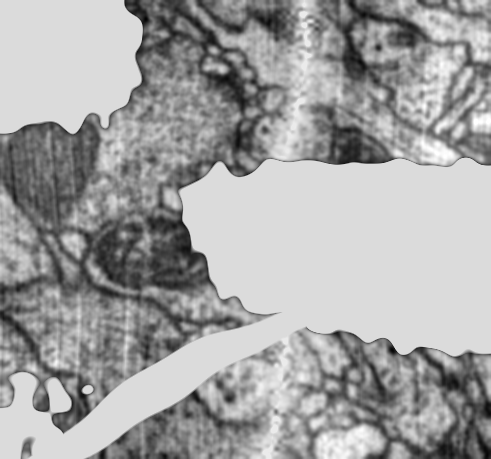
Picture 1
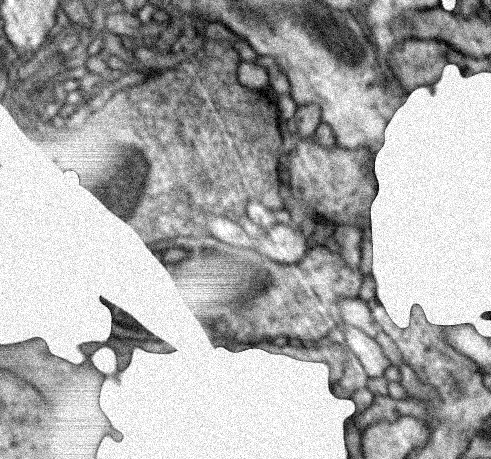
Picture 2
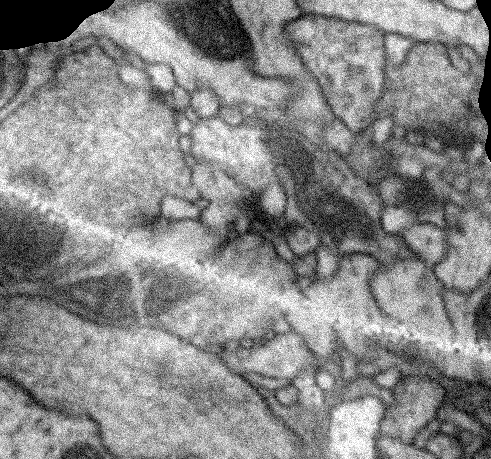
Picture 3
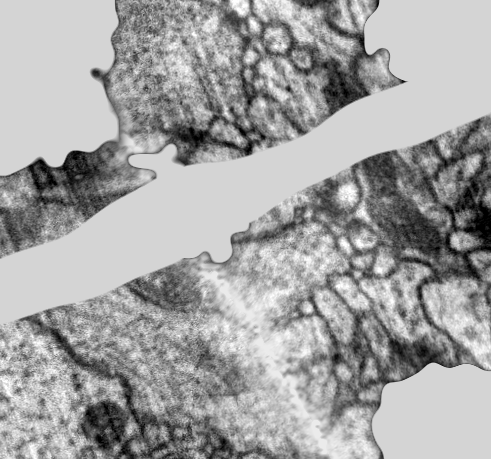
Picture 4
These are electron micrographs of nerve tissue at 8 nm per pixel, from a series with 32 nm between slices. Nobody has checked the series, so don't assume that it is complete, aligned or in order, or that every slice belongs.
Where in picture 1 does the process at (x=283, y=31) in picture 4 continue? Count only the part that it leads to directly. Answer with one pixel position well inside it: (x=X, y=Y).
(x=270, y=97)

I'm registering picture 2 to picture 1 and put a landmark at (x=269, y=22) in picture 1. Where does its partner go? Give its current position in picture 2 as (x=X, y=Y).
(x=304, y=27)

